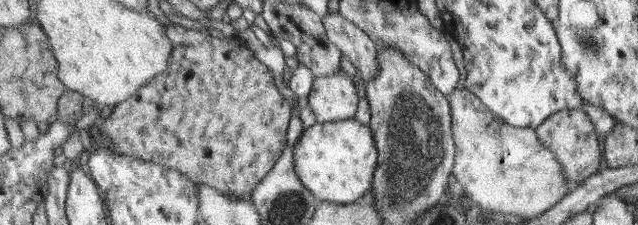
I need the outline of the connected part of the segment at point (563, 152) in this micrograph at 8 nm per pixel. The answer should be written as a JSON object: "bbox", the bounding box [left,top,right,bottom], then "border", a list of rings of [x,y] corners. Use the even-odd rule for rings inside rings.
{"bbox":[537,106,605,190],"border":[[[583,106],[577,109],[566,109],[551,115],[537,128],[539,139],[547,149],[553,151],[563,165],[567,181],[571,181],[571,190],[583,185],[587,177],[593,176],[605,167],[604,155],[601,154],[598,131]]]}

